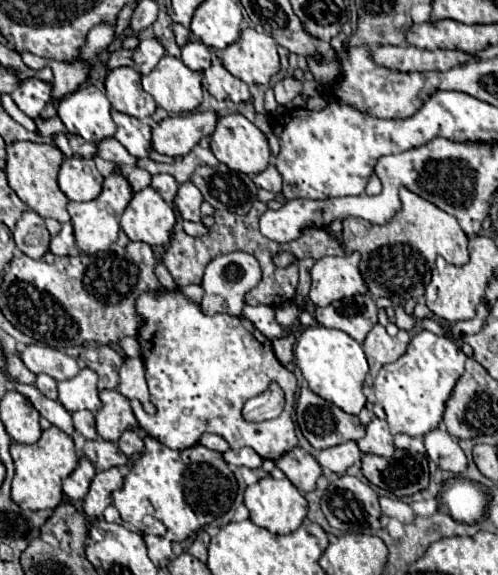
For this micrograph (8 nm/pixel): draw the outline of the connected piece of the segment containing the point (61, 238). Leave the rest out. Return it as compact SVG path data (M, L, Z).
M65 222L61 226L61 232L51 238L51 252L57 254L57 256L79 256L81 254L75 246L71 222Z

